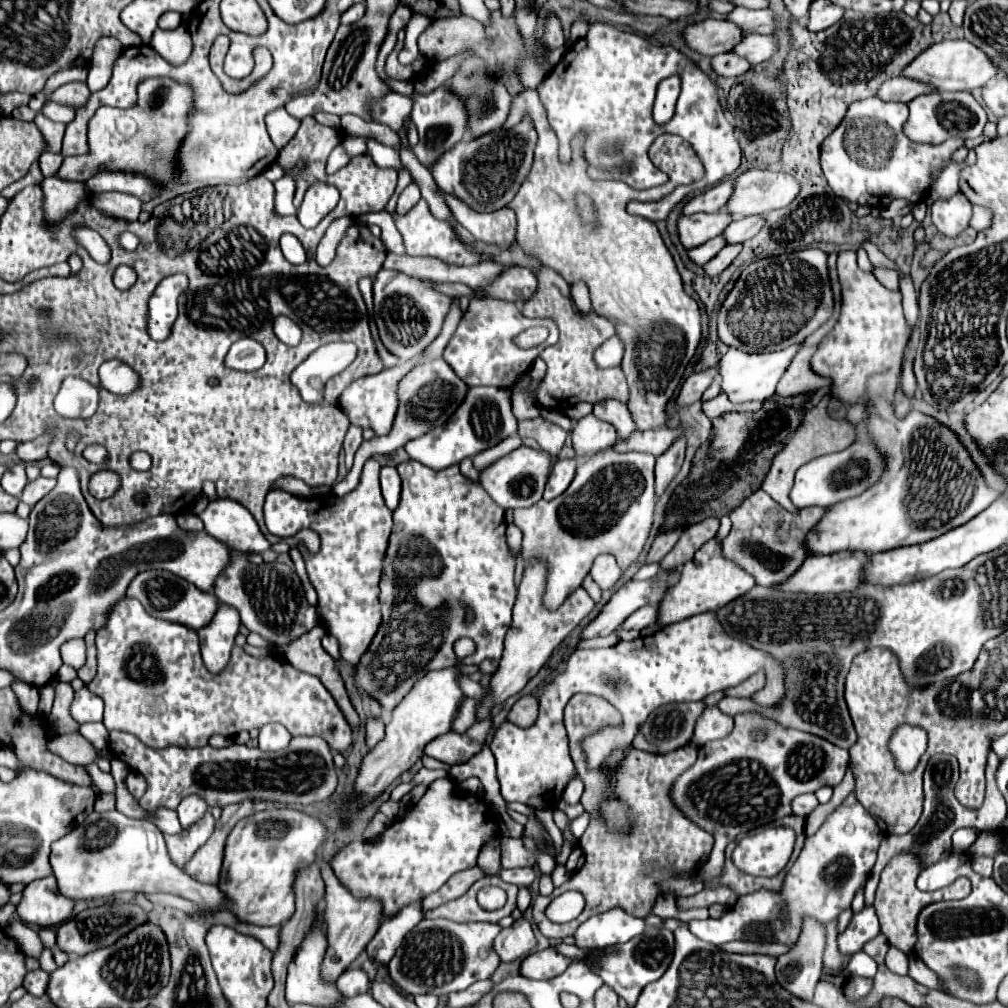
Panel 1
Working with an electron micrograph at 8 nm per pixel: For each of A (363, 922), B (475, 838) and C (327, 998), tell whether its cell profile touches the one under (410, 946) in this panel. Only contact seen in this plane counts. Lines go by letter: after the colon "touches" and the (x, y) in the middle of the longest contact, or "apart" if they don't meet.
A: apart
B: apart
C: apart

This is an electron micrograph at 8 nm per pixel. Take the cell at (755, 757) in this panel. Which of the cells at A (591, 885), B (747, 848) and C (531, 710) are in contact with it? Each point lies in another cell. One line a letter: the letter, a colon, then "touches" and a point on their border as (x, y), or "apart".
A: touches (673, 803)
B: touches (754, 828)
C: apart

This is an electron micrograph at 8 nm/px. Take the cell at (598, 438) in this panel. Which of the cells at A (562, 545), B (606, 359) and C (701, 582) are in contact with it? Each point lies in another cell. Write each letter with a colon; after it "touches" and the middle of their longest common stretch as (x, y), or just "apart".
A: touches (595, 453)
B: apart
C: apart

